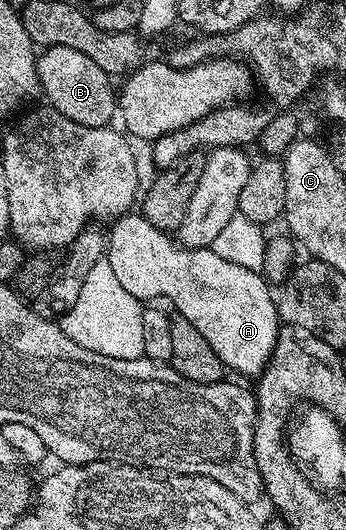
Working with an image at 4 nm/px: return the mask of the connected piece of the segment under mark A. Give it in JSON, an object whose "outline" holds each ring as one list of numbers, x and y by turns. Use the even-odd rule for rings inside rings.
{"outline":[[126,214,120,216,114,221,109,228,109,235,105,240,105,258,109,262,109,266,113,266,113,274,121,282,124,290,129,290,129,294,133,294,140,302,155,302,158,296,164,296,169,303,175,307,174,311,180,316,189,318,189,322,193,322,193,326,197,326,205,337,205,342,209,342,209,346,213,346,213,354,217,354,217,358,221,358,224,369,240,372,243,376,258,377,263,369,267,367,267,363,271,360,273,354,273,346,279,337,281,321,279,318,279,309,277,307,276,297,273,295,272,289,269,287,267,280,256,269,246,268,245,266,237,266,237,262,229,262,225,258,221,258,221,254,215,252,214,247,210,248,184,248,178,239,172,238,168,233,163,232,157,226,153,226,142,214]]}

